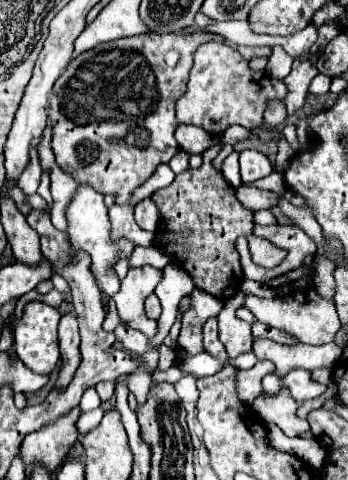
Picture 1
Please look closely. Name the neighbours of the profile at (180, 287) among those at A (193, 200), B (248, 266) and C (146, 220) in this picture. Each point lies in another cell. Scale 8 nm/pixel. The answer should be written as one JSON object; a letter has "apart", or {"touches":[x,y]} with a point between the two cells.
{"A":{"touches":[185,271]},"B":"apart","C":"apart"}

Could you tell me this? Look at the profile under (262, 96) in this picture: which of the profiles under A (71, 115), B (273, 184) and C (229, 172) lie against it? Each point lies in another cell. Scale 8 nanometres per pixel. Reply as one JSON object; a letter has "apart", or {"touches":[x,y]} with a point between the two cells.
{"A":{"touches":[189,74]},"B":"apart","C":"apart"}

